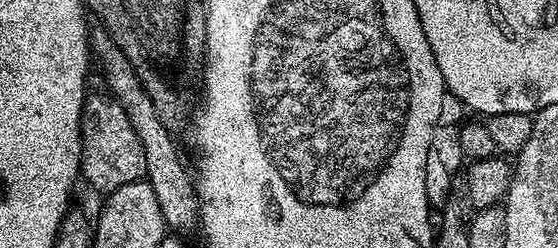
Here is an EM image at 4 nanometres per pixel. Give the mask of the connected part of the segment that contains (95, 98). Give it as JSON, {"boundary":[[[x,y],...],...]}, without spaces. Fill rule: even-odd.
{"boundary":[[[91,93],[82,105],[82,169],[81,177],[94,190],[109,192],[116,188],[124,188],[124,184],[141,182],[146,177],[144,164],[144,148],[140,144],[140,136],[136,136],[136,128],[132,128],[132,120],[124,112],[124,108],[113,97],[105,93]]]}

